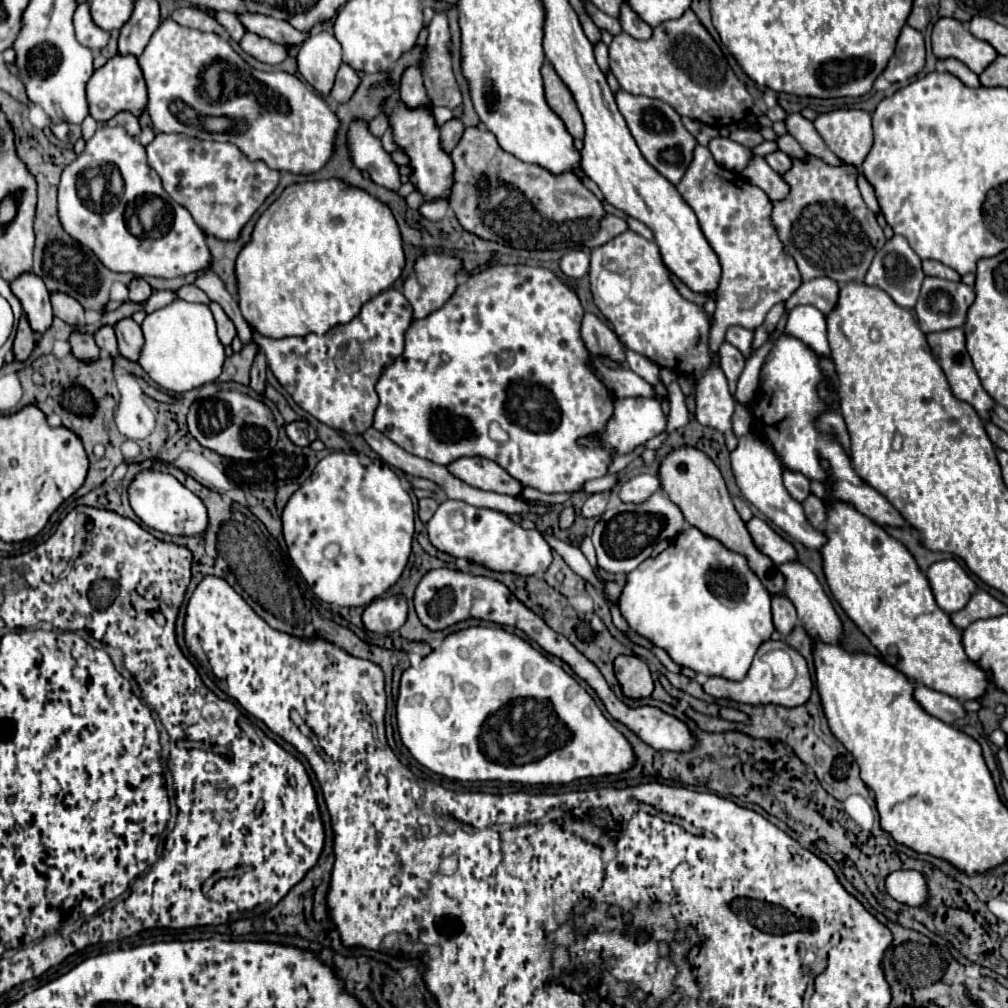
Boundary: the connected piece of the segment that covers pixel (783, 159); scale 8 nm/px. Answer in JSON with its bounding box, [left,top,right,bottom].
[765,151,791,175]

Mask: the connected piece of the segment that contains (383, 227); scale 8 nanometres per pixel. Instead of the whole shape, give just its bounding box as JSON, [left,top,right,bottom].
[237,179,405,339]

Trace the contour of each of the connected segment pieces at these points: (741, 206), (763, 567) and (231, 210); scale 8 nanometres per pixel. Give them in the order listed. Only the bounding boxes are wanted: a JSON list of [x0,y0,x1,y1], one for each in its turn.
[[677,143,801,353],[659,445,785,595],[147,133,279,241]]

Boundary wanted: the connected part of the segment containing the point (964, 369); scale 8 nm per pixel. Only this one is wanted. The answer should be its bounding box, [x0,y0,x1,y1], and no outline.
[927,329,995,421]

